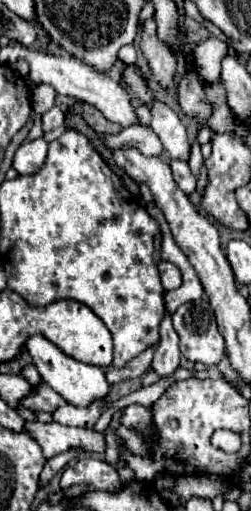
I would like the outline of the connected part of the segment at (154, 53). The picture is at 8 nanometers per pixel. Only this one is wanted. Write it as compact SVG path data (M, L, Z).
M146 20L142 26L142 40L140 50L144 52L144 58L148 62L148 68L152 72L152 78L164 88L172 90L174 86L174 74L176 74L176 54L170 46L158 40L156 36L156 24L154 20Z

